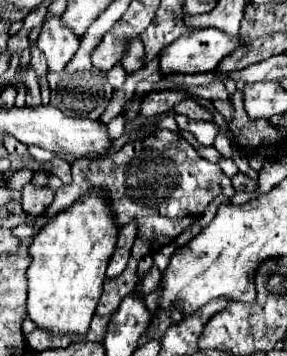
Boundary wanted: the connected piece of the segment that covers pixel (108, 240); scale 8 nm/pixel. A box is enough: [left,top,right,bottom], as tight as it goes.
[28,189,118,335]

